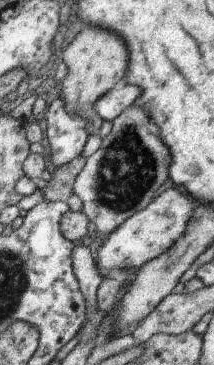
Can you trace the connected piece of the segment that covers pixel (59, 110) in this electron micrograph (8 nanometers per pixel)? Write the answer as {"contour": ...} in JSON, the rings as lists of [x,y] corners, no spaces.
{"contour":[[[61,98],[55,99],[48,106],[43,117],[47,122],[45,132],[47,132],[49,152],[54,164],[51,169],[77,158],[88,137],[86,119],[70,113]]]}

